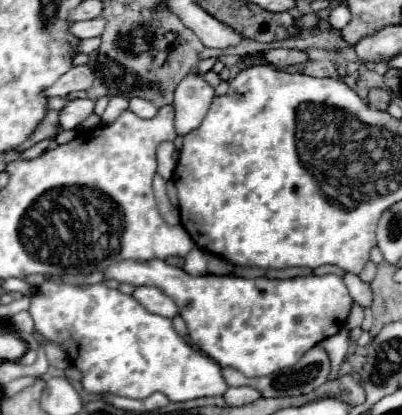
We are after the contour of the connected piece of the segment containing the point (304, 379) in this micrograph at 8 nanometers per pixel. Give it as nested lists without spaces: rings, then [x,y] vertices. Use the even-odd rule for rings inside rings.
[[[311,347],[295,367],[277,371],[275,375],[249,379],[233,367],[223,369],[227,385],[247,385],[261,393],[261,397],[285,397],[285,395],[303,395],[311,393],[327,381],[331,373],[331,363],[327,353],[321,347]]]

